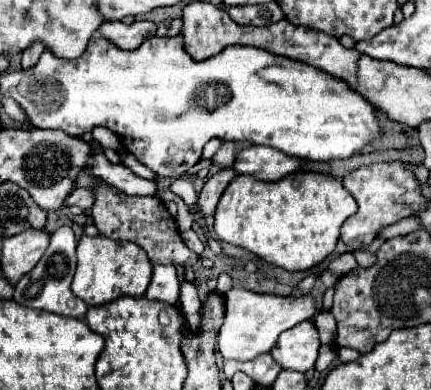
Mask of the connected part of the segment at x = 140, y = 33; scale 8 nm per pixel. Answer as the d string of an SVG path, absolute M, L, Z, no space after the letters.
M104 22L100 26L100 32L110 40L118 42L120 48L124 50L134 50L140 48L148 36L156 36L156 24L154 22L132 22L132 24L122 24L122 22Z

